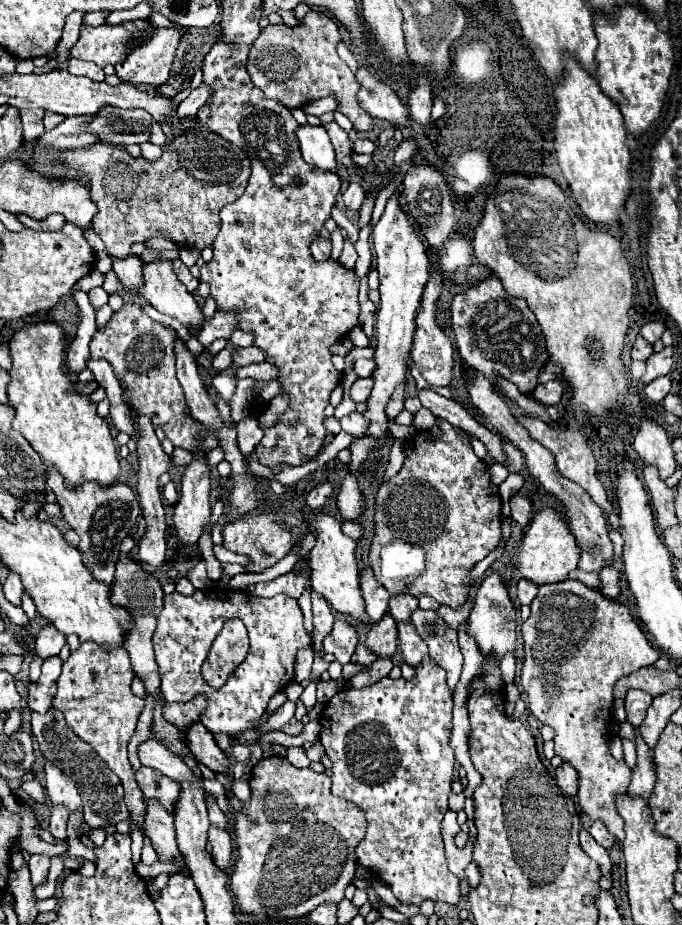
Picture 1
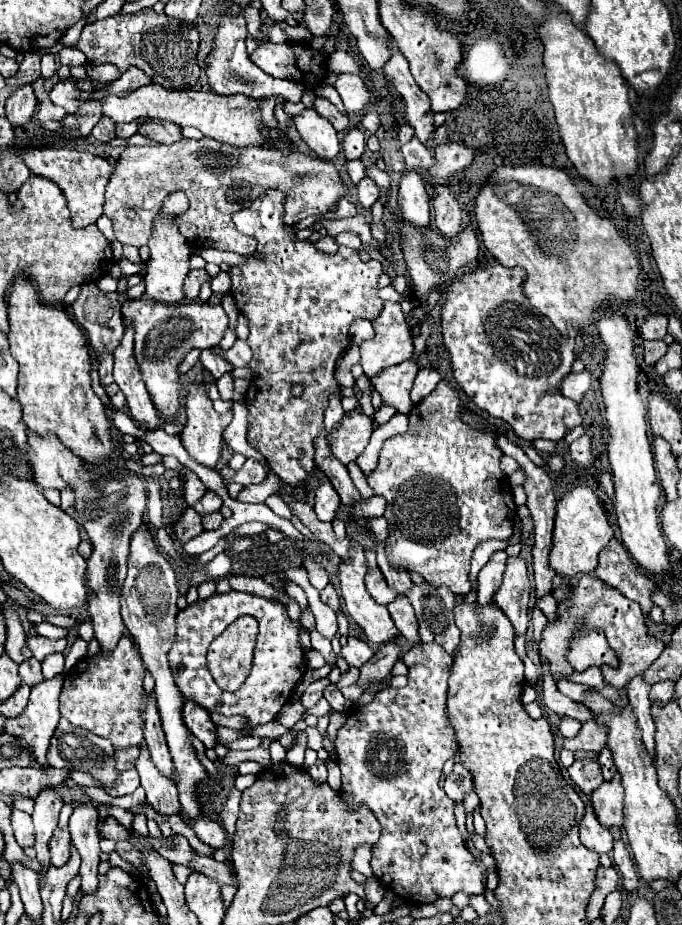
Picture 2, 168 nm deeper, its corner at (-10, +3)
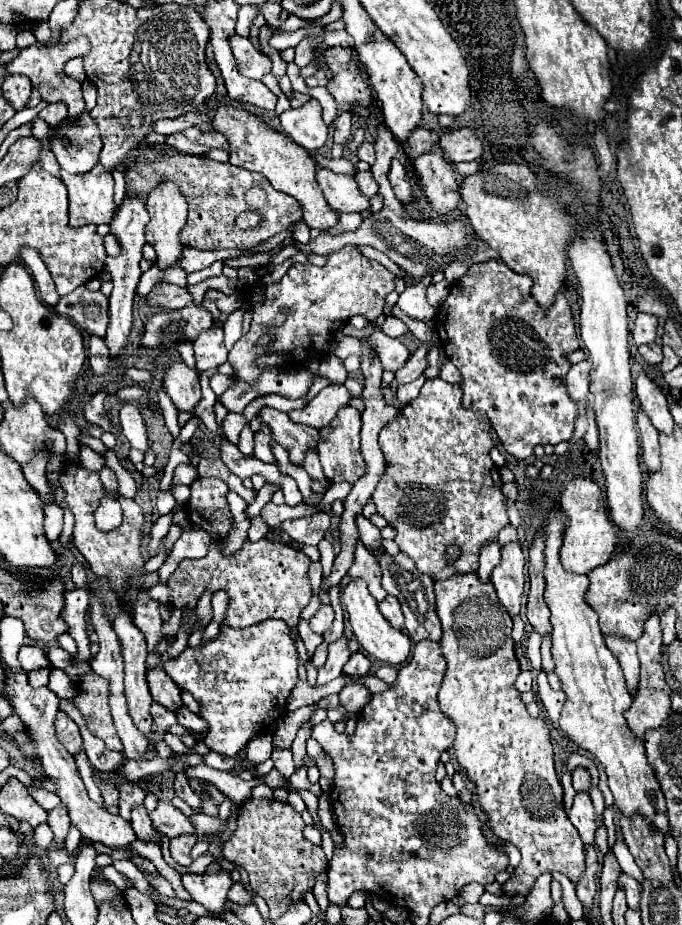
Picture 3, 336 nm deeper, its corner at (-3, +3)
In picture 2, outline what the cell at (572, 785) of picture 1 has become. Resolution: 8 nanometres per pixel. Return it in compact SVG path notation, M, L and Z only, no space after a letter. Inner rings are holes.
M576 760L568 768L568 774L584 794L592 794L604 780L600 772L600 764L596 760Z

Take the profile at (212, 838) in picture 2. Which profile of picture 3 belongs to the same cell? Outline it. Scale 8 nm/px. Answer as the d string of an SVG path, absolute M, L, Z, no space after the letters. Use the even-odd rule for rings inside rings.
M159 802L157 808L149 814L149 818L153 822L153 828L157 832L161 832L161 834L167 834L169 838L175 838L175 836L181 836L181 834L193 834L195 832L195 828L189 822L189 818L183 816L177 808L173 808L167 802Z

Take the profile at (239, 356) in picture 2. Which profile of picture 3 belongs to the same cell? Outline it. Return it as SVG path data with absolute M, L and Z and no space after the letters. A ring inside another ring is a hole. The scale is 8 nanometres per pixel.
M209 328L197 336L193 342L195 346L195 368L205 372L209 368L217 368L227 360L227 350L223 344L223 330Z

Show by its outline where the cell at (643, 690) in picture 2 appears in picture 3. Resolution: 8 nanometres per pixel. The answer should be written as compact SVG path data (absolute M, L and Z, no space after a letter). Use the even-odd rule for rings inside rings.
M613 634L613 636L603 636L607 648L617 656L625 680L627 680L627 688L631 694L635 694L637 682L639 682L639 660L637 660L637 644L625 636Z

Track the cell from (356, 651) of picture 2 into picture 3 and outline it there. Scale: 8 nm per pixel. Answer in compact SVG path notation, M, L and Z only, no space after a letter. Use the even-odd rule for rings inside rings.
M355 652L355 654L351 654L351 660L345 664L343 674L347 674L347 676L367 676L369 668L371 668L371 664L369 664L367 656L361 654L361 652Z

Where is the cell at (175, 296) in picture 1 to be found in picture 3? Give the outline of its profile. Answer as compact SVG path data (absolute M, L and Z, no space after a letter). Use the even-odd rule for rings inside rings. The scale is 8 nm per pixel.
M161 182L147 194L147 212L151 216L151 222L145 228L147 244L151 244L157 252L157 266L169 268L177 266L177 260L181 258L183 246L179 244L179 232L187 218L187 202L183 200L183 194L179 192L179 186L173 182Z

